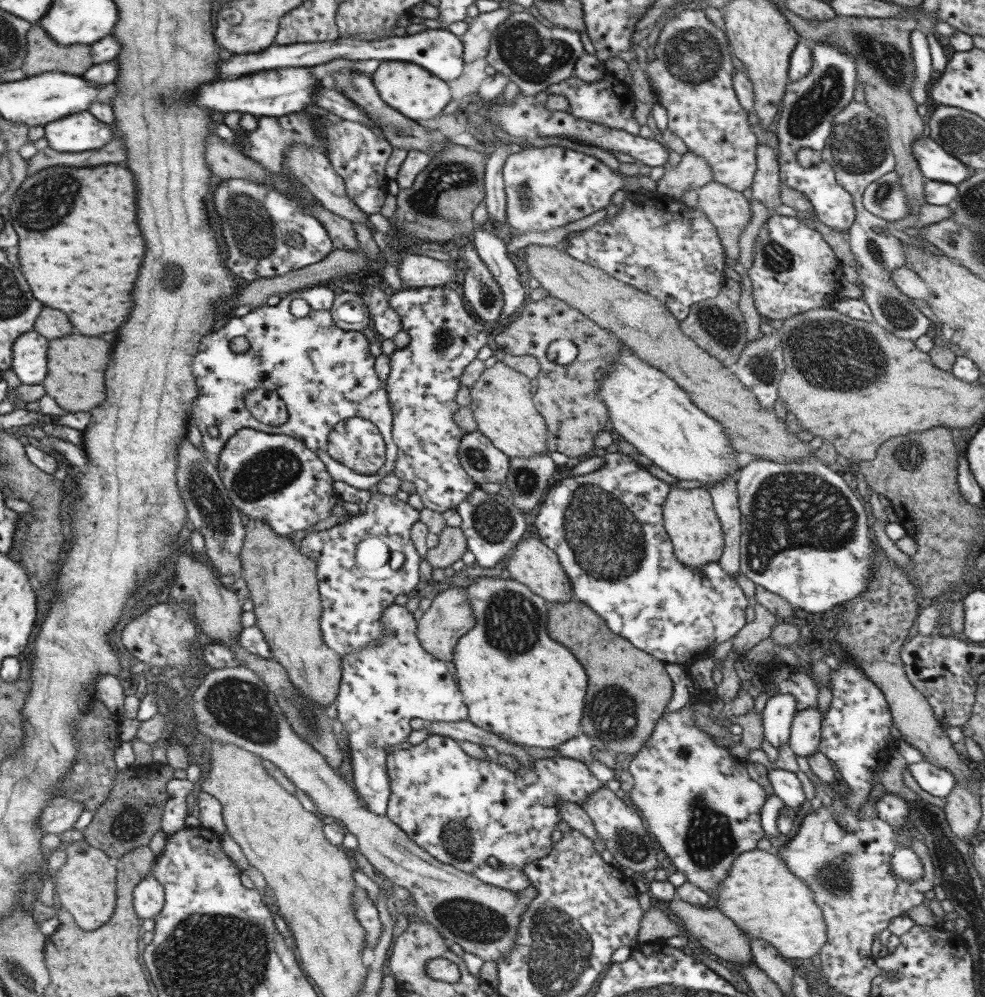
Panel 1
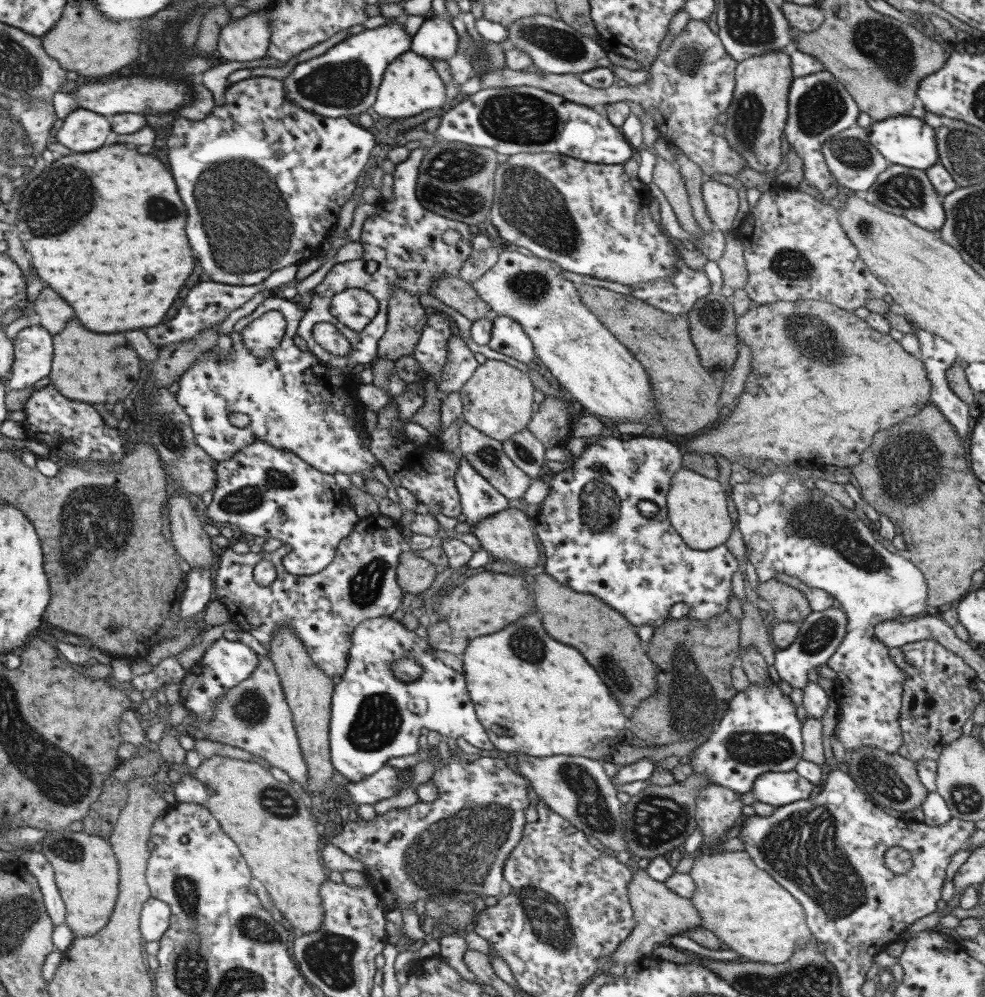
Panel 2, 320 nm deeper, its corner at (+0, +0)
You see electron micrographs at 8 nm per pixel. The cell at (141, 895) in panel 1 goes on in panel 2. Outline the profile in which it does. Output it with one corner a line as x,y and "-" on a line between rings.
149,897
143,903
140,917
140,936
145,942
157,942
169,926
170,910
162,900

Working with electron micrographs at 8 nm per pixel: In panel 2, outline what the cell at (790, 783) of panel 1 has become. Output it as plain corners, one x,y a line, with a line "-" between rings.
790,770
756,776
750,791
757,802
780,807
797,800
807,800
811,796
813,786
797,772

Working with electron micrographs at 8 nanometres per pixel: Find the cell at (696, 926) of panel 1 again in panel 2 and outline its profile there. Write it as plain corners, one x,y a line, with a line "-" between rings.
633,868
626,891
636,925
629,937
615,948
615,952
605,958
606,966
631,965
635,960
650,955
656,946
666,944
669,938
685,936
686,930
701,924
689,898
677,896
662,882
653,880
644,869

